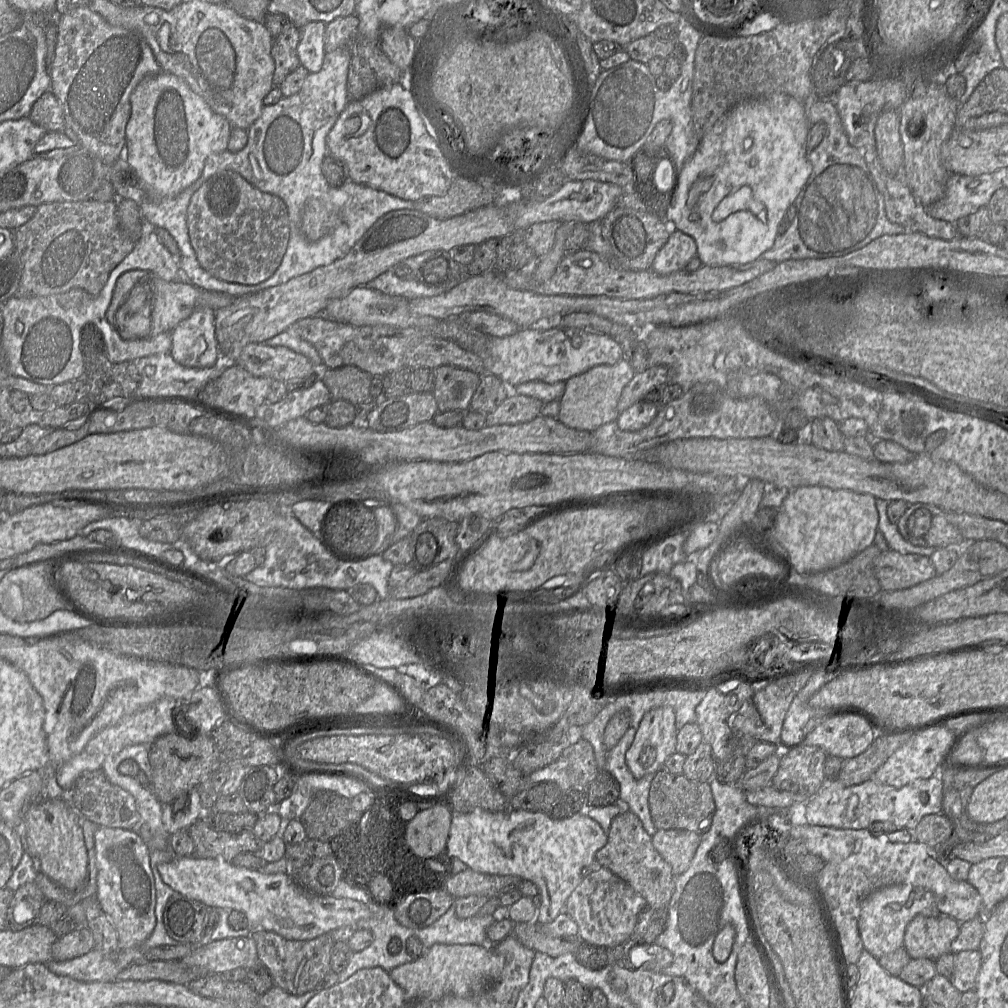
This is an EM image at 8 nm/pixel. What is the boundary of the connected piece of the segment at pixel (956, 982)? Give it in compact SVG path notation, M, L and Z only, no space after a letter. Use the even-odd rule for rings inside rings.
M979 951L958 952L954 954L954 970L950 982L961 993L975 990L980 968L981 953Z

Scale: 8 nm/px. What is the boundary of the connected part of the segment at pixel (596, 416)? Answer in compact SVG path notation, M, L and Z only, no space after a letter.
M621 359L614 365L599 365L588 371L571 377L565 382L565 391L560 399L560 411L558 420L569 428L593 432L600 426L615 421L617 414L617 405L624 387L632 380L635 371L628 361Z

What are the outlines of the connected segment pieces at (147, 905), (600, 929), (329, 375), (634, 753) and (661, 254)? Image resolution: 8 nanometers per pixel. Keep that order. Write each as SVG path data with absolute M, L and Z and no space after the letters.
M98 826L95 834L97 891L95 898L115 927L120 949L141 947L156 925L156 889L150 849L133 830Z
M595 863L566 902L566 913L578 925L577 938L596 947L616 947L634 931L639 914L648 908L645 899L609 869Z
M351 365L335 369L320 369L320 378L328 388L332 400L345 400L355 406L367 404L367 411L375 406L371 400L372 375Z
M670 706L651 709L643 716L625 756L627 766L636 779L664 769L666 759L676 753L677 732L675 713Z
M676 230L669 235L665 245L657 253L651 269L660 275L668 275L685 269L689 261L697 256L694 239Z

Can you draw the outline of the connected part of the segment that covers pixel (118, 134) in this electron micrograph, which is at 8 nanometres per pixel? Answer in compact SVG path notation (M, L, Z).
M88 6L76 8L68 13L57 15L57 40L55 47L54 60L50 67L51 88L50 90L58 99L68 126L77 136L78 144L91 154L99 158L104 164L110 165L119 158L125 158L125 131L126 125L131 115L130 96L136 86L147 76L158 74L162 71L160 65L155 59L153 52L146 42L145 38L137 31L117 27L109 24L98 13L90 9Z

